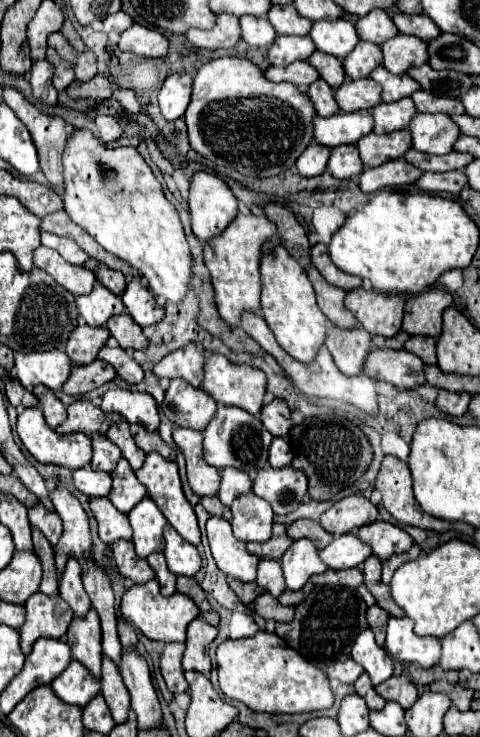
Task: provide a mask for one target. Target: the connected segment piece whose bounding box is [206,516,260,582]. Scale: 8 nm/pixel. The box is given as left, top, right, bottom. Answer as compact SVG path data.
M210 516L206 522L206 534L212 548L212 556L218 568L240 582L254 582L260 558L246 550L246 542L236 540L228 520Z

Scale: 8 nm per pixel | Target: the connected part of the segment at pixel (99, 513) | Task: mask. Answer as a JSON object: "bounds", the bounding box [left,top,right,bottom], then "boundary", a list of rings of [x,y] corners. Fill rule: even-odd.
{"bounds":[90,498,132,544],"boundary":[[[90,498],[90,508],[98,522],[98,534],[100,534],[102,542],[112,544],[120,538],[124,538],[124,540],[132,538],[132,528],[130,528],[128,516],[122,514],[120,510],[116,510],[108,498]]]}

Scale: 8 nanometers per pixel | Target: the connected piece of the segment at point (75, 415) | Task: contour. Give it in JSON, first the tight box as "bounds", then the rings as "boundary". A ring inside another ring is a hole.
{"bounds":[56,400,118,434],"boundary":[[[76,400],[68,406],[68,418],[64,424],[56,428],[58,434],[70,434],[70,432],[82,432],[82,434],[106,434],[108,428],[118,422],[118,414],[106,414],[98,406],[94,406],[90,400]]]}

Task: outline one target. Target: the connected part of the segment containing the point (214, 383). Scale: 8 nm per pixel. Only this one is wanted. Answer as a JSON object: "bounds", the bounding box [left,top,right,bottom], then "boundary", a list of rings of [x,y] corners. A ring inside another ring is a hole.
{"bounds":[202,354,266,414],"boundary":[[[212,354],[204,364],[204,382],[202,388],[216,400],[228,406],[244,408],[250,414],[260,414],[264,394],[266,394],[266,374],[258,368],[244,366],[244,364],[232,364],[226,356]]]}

